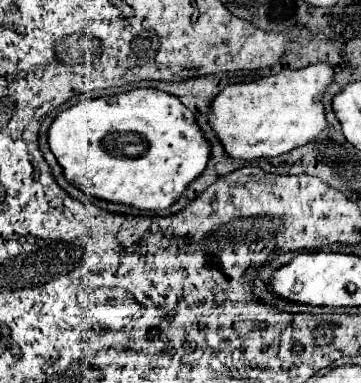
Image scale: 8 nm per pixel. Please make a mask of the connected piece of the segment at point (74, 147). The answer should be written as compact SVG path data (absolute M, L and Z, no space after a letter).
M132 89L112 97L80 101L58 113L48 129L48 147L60 163L66 181L78 185L90 197L104 199L136 209L166 209L184 193L184 189L206 169L210 145L190 109L178 97L158 89Z

